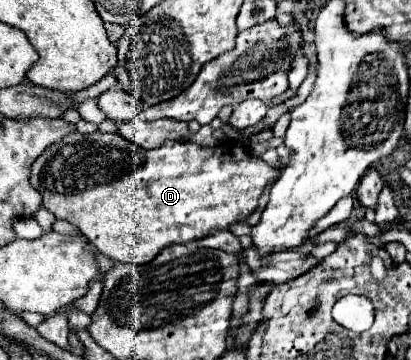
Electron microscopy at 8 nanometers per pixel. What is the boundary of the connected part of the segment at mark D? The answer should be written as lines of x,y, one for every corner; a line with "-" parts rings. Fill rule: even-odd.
70,133
66,135
62,141
56,141
54,145
50,145
50,149
46,149
46,153
42,153
34,163
32,163
32,171
30,171
30,185
42,195
42,205
54,213
56,219
64,219
72,225
76,225
82,235
90,241
90,245
96,247
98,253
110,257
112,261
120,261
120,263
134,263
134,265
144,265
146,261
152,261
166,245
174,245
174,243
190,243
190,241
198,241
218,229
228,229
230,225
244,221
250,213
256,211
258,207
258,199
266,187
266,183
274,177
280,175
280,169
270,167
268,163
264,163
260,157
254,157
246,145
242,143
224,143
218,147
200,147
192,141
166,141
162,147
158,149
140,149
138,145
134,145
132,141
126,141
126,137
118,135
118,133
92,133
92,135
84,135
84,133

